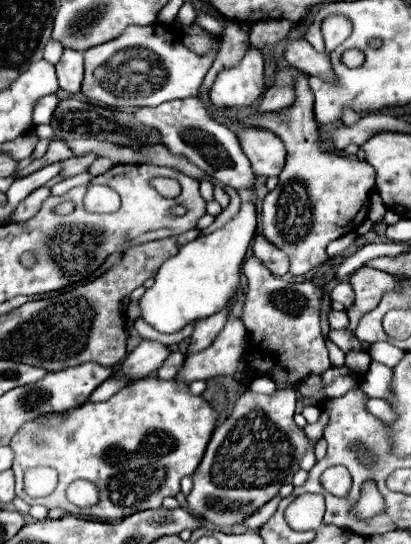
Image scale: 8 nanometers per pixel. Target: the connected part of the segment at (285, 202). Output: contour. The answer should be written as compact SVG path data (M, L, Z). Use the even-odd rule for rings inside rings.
M306 74L296 78L294 94L296 100L292 108L284 108L284 112L256 112L250 116L240 116L230 110L210 110L210 116L224 124L270 130L284 142L288 158L278 176L278 186L268 192L262 202L262 234L290 256L290 272L294 276L304 276L328 260L326 246L332 240L348 232L356 232L356 228L366 220L376 172L368 162L322 150L318 124L312 116L314 94L308 86Z

